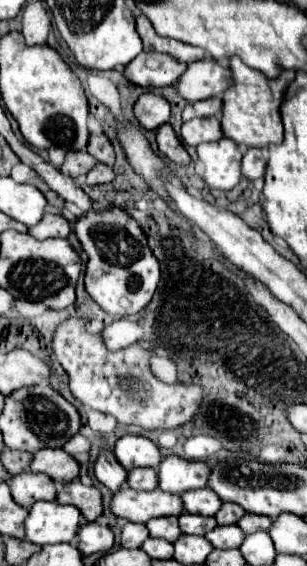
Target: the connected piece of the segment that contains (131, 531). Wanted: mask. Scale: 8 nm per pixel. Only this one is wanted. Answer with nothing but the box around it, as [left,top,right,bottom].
[121,522,149,548]

